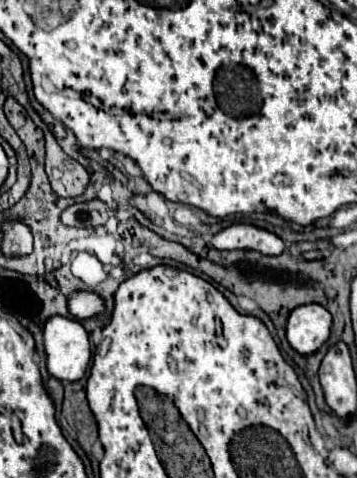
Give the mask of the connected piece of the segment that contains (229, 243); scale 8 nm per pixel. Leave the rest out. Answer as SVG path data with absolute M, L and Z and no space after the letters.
M231 225L223 231L219 231L213 239L211 245L219 251L231 251L231 249L253 249L263 255L281 255L285 249L285 243L259 227L253 225Z

